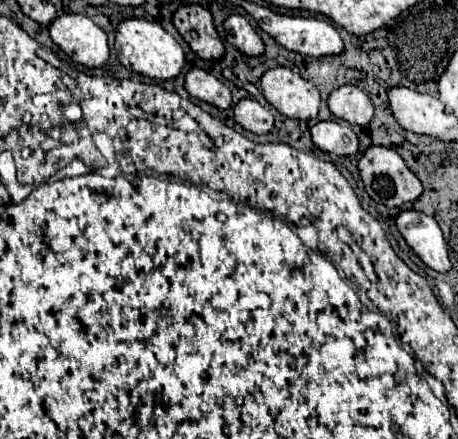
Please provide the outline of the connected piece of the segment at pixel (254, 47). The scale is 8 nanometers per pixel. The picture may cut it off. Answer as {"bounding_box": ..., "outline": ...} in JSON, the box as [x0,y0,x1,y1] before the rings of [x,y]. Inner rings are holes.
{"bounding_box":[224,16,264,56],"outline":[[[230,16],[224,22],[224,28],[228,32],[230,42],[248,56],[262,56],[264,54],[264,42],[256,34],[256,30],[250,26],[250,22],[244,16]]]}

